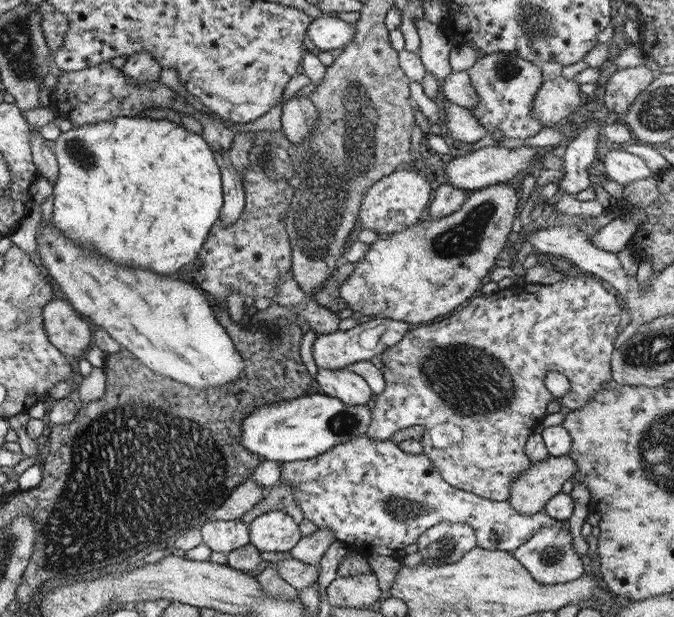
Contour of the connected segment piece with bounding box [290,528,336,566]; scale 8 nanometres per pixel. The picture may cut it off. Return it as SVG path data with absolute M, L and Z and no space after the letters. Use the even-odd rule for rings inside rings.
M316 528L312 534L303 534L301 540L290 551L290 556L310 566L318 565L334 541L336 538L326 528Z

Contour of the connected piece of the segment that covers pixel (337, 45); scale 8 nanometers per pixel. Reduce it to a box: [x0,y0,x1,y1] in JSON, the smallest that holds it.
[306,16,356,54]

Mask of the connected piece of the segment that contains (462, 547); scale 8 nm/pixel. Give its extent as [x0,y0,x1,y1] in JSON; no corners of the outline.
[417,523,477,565]

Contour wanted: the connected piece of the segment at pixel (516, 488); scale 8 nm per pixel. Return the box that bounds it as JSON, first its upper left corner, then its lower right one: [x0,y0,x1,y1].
[508,455,576,515]

